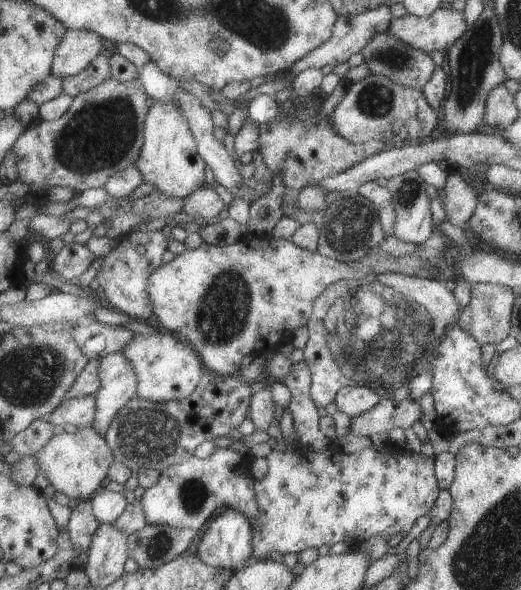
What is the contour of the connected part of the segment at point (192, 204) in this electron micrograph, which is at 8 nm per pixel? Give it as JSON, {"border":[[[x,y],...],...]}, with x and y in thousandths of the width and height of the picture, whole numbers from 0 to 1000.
{"border":[[[386,317],[355,334],[345,366],[361,375],[369,368],[405,371],[405,368],[420,364],[432,351],[436,349],[428,346],[413,322]]]}

